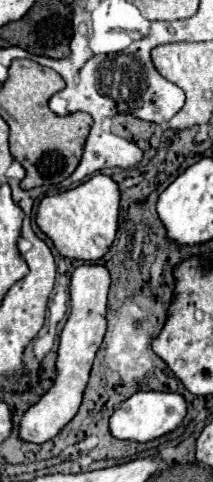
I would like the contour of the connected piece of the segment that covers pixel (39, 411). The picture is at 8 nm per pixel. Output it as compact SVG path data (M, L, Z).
M80 265L72 273L70 283L70 315L60 333L58 359L56 359L56 379L44 397L32 405L20 421L20 437L32 443L44 443L58 435L58 431L78 413L82 393L88 385L90 367L96 349L102 343L106 331L106 295L110 287L110 271L104 265Z

